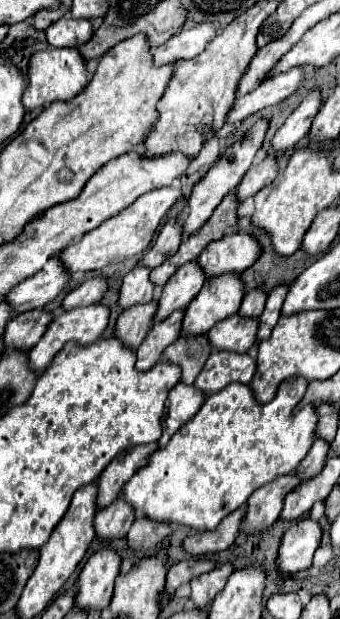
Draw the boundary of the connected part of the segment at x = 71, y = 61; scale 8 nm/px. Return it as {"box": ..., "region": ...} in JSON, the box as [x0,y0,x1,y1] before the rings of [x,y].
{"box":[22,49,86,111],"region":[[[46,49],[46,51],[36,51],[30,61],[28,61],[28,87],[22,95],[22,105],[26,111],[32,111],[36,107],[46,107],[52,101],[60,99],[70,99],[76,97],[86,87],[86,61],[76,49]]]}

